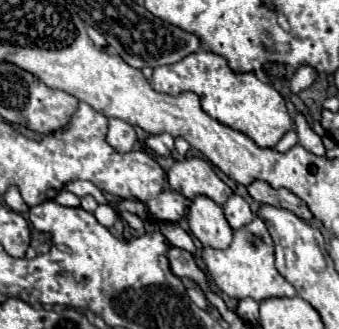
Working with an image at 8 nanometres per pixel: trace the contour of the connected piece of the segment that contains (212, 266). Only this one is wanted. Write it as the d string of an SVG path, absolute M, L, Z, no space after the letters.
M254 217L250 225L234 231L234 241L228 249L216 251L212 247L204 247L202 257L216 285L234 299L252 297L260 303L270 297L296 297L296 289L274 267L274 243L264 221L258 217Z

